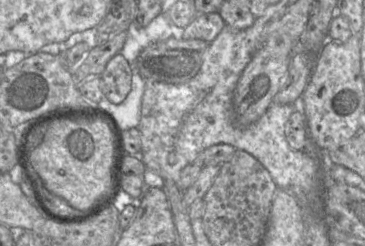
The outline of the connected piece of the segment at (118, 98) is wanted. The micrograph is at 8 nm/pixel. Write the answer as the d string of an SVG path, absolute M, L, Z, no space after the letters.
M120 53L116 54L107 63L100 77L104 99L114 104L123 102L132 83L132 69L128 61Z

